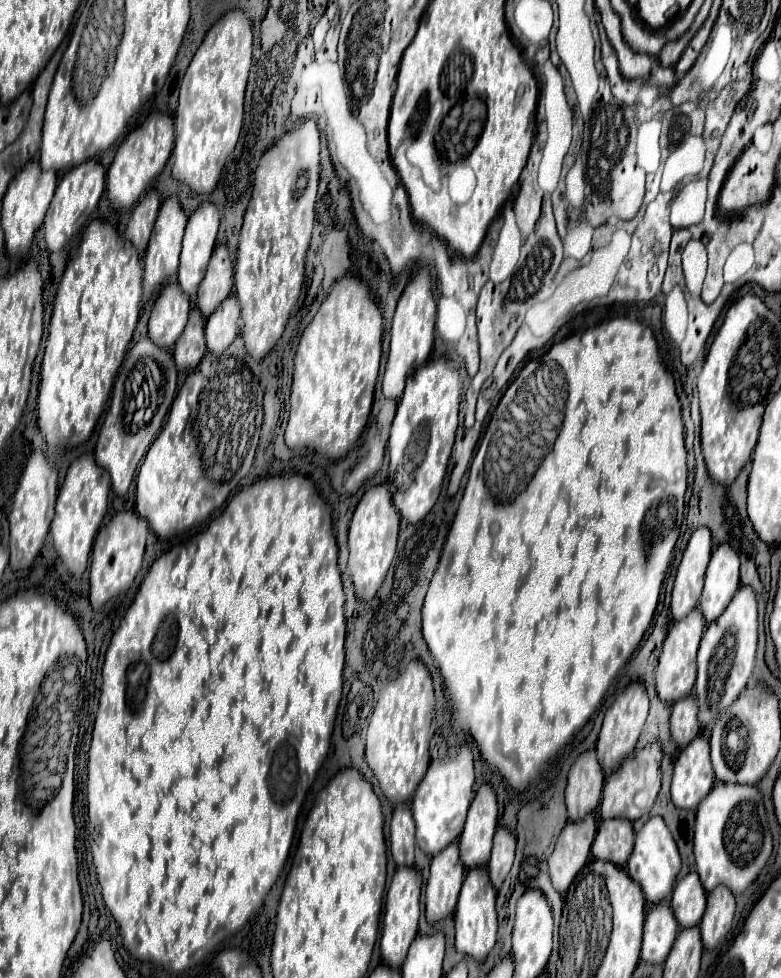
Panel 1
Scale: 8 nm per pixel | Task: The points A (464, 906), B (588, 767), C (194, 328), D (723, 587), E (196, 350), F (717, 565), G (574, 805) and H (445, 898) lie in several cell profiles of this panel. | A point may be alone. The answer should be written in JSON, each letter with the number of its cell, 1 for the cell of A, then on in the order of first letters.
{"A":1,"B":2,"C":3,"D":4,"E":3,"F":4,"G":2,"H":5}

